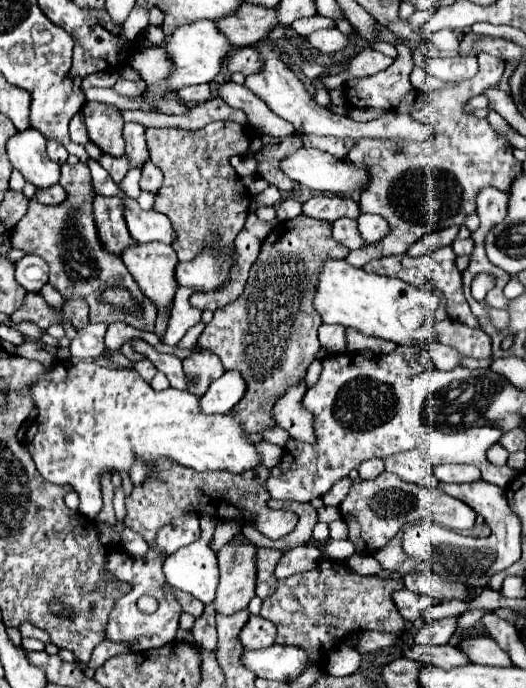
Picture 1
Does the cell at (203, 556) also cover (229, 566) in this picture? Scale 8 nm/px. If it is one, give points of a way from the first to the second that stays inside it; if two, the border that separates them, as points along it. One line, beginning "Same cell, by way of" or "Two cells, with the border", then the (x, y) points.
Two cells, with the border (214, 602), (215, 594), (220, 580), (219, 567), (217, 564), (217, 554)

